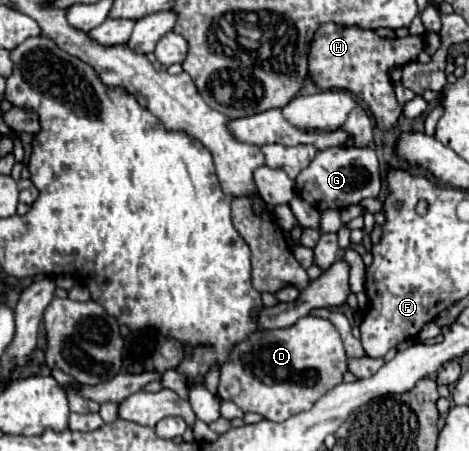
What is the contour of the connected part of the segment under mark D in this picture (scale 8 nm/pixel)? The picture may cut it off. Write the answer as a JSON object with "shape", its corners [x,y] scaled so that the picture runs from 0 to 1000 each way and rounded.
{"shape":[[[655,698],[655,703],[642,703],[616,729],[548,734],[544,765],[539,765],[539,752],[522,752],[518,761],[501,765],[488,783],[488,796],[471,809],[471,845],[463,858],[463,876],[475,889],[497,889],[522,916],[552,916],[574,933],[599,938],[620,920],[663,907],[680,880],[689,880],[719,849],[731,845],[736,827],[740,827],[740,787],[736,787],[723,734],[701,707]]]}

